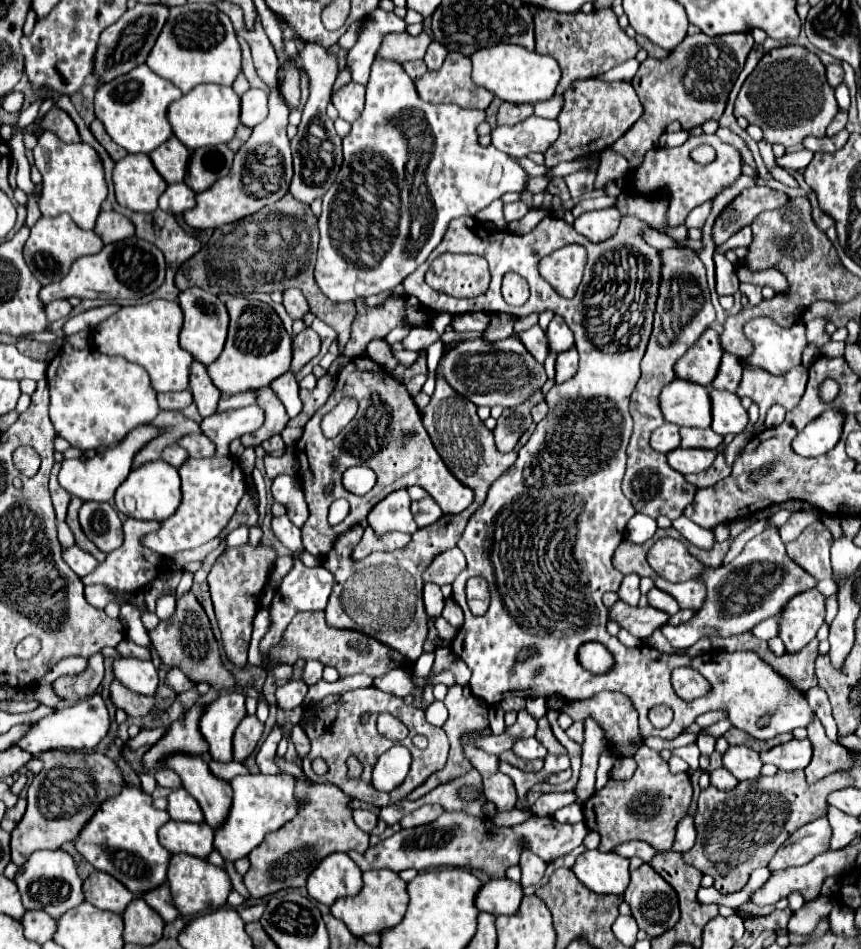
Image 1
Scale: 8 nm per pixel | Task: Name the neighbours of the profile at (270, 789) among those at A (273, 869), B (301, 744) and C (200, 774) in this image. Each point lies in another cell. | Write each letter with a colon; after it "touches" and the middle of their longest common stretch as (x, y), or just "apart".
A: touches (276, 830)
B: apart
C: touches (229, 808)

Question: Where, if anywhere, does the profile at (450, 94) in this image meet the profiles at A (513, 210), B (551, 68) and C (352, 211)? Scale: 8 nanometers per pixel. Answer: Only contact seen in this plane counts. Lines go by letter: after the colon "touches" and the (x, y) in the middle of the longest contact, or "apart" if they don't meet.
A: apart
B: touches (475, 82)
C: touches (443, 103)

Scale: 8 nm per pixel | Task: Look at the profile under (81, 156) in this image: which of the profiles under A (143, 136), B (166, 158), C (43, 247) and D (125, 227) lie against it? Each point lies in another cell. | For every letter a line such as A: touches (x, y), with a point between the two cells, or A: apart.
A: apart
B: apart
C: touches (70, 218)
D: touches (96, 219)

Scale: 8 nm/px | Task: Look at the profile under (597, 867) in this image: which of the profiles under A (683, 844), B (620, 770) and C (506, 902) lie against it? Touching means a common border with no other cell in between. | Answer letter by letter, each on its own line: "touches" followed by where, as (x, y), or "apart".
A: apart
B: apart
C: apart

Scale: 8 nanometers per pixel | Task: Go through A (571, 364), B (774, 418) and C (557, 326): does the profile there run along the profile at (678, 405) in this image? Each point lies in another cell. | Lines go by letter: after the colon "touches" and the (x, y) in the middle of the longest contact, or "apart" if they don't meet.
A: apart
B: apart
C: apart

